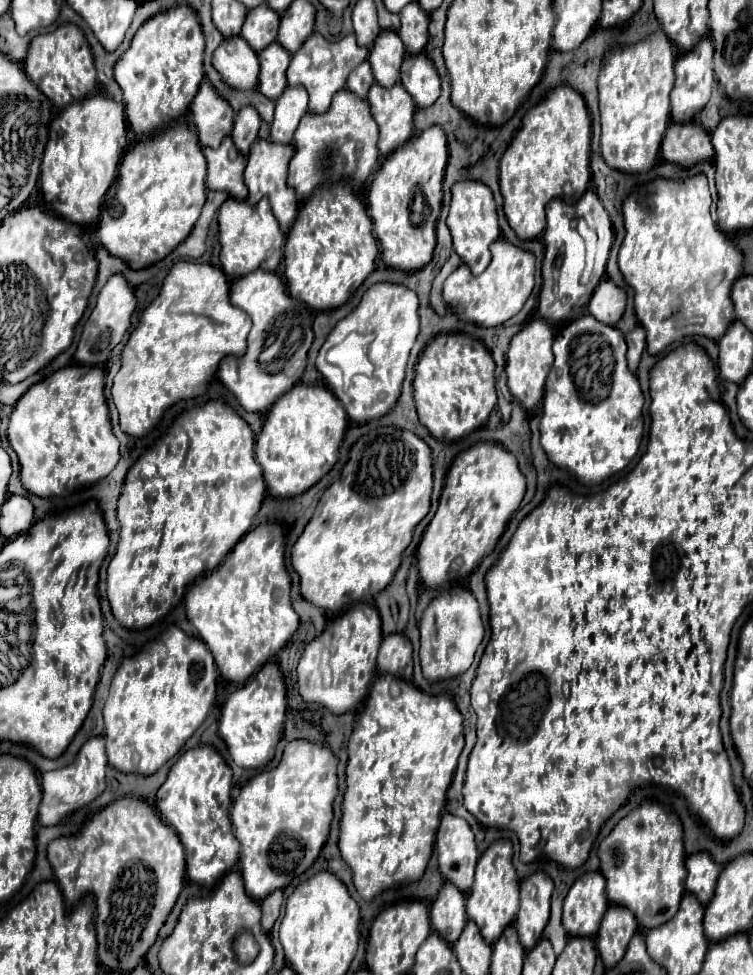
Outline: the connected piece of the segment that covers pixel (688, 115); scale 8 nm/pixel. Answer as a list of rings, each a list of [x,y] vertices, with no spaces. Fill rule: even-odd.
[[[702,37],[688,53],[682,53],[674,65],[676,83],[670,95],[670,113],[674,121],[690,121],[710,99],[712,83],[714,83],[714,69],[712,69],[712,55],[714,45],[708,37]]]

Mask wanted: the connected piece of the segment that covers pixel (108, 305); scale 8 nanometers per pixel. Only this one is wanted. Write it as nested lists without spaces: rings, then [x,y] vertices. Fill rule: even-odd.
[[[114,273],[108,283],[102,287],[100,295],[98,295],[98,301],[96,301],[96,307],[92,311],[92,315],[88,317],[88,321],[84,323],[84,331],[82,331],[82,337],[80,337],[80,343],[78,343],[78,349],[76,349],[76,359],[82,363],[82,365],[104,365],[108,355],[110,355],[110,349],[116,347],[122,337],[126,335],[126,331],[130,329],[130,317],[136,309],[136,295],[134,295],[134,287],[130,287],[130,283],[126,281],[126,277],[122,273]]]

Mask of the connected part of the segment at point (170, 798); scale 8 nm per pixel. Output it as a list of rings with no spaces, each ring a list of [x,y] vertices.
[[[200,745],[180,755],[156,793],[156,809],[160,817],[176,829],[186,851],[186,873],[194,883],[214,887],[238,861],[240,847],[230,823],[230,789],[232,769],[214,745]]]

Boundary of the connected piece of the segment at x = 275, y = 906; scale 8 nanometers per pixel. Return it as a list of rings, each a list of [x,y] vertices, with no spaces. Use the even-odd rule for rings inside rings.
[[[274,891],[266,899],[260,901],[264,931],[270,931],[274,927],[278,915],[280,915],[280,905],[282,905],[282,891]]]

